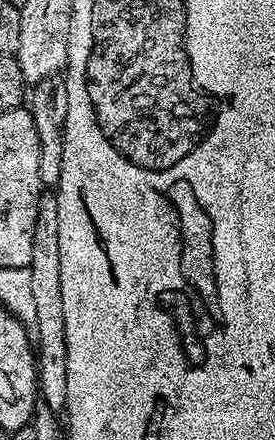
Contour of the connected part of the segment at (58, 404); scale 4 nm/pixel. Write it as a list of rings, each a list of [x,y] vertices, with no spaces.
[[[52,193],[40,196],[28,272],[36,318],[34,350],[38,356],[38,395],[43,406],[48,407],[52,413],[63,412],[66,401],[66,317],[62,313],[62,253],[58,250],[58,201]]]

